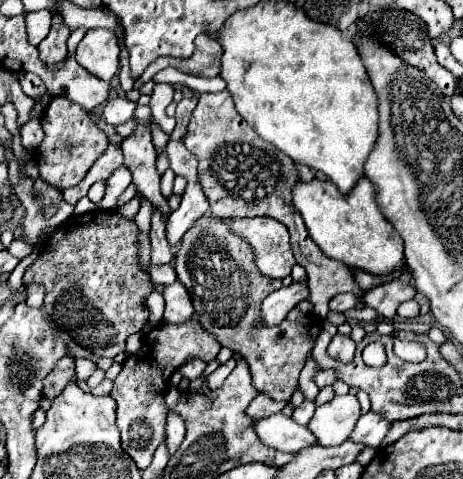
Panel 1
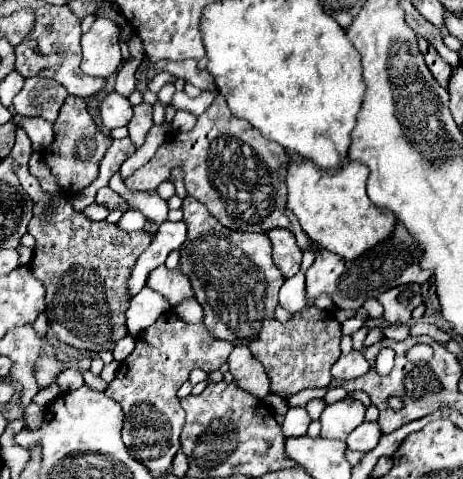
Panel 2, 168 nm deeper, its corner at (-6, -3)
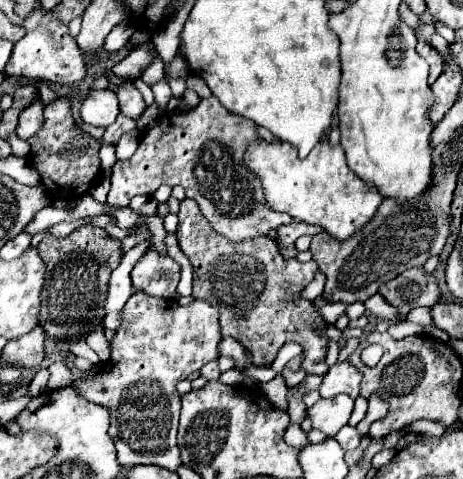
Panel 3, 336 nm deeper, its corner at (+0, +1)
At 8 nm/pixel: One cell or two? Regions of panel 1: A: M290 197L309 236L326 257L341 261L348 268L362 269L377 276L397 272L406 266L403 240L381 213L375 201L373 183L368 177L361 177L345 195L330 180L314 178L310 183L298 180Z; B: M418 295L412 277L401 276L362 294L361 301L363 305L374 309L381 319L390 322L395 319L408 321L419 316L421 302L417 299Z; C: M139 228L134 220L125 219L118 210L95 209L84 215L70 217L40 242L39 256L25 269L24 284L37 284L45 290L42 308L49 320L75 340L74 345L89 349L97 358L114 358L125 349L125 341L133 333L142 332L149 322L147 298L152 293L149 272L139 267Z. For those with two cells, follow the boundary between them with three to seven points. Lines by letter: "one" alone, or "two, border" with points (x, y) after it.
A: one
B: two, border (416, 298), (409, 298), (396, 309), (395, 315), (397, 318)
C: one

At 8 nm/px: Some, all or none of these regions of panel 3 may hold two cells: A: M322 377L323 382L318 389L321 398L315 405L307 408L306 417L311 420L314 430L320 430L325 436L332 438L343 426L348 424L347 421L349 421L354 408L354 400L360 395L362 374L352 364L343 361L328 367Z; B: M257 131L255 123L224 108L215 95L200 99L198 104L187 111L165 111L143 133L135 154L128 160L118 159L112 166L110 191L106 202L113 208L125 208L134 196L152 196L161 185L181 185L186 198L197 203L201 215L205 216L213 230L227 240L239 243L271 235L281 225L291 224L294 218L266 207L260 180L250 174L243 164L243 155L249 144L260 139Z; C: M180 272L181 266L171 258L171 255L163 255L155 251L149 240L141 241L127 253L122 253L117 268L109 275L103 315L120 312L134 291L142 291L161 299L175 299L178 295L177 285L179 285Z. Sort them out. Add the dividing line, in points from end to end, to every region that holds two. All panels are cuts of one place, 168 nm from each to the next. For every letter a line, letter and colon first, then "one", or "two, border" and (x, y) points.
A: two, border (321, 398), (332, 397), (342, 392), (353, 401)
B: one
C: two, border (150, 245), (148, 250), (133, 265), (130, 273), (130, 282), (134, 290)

